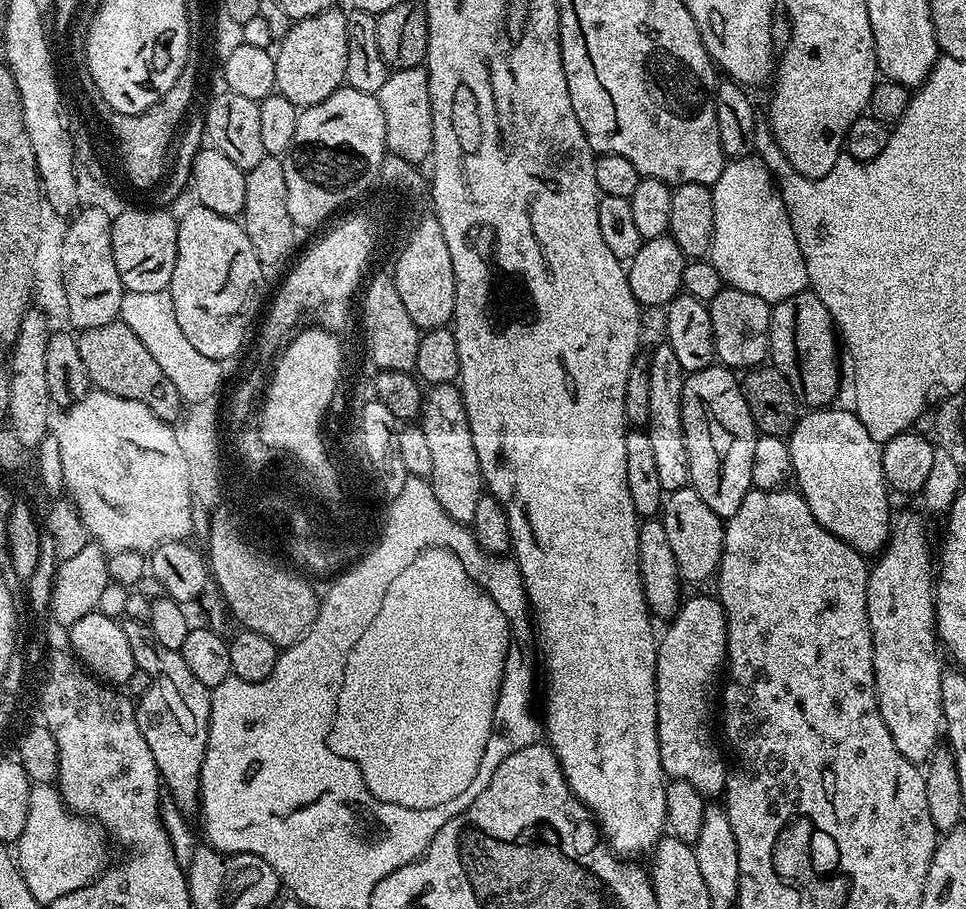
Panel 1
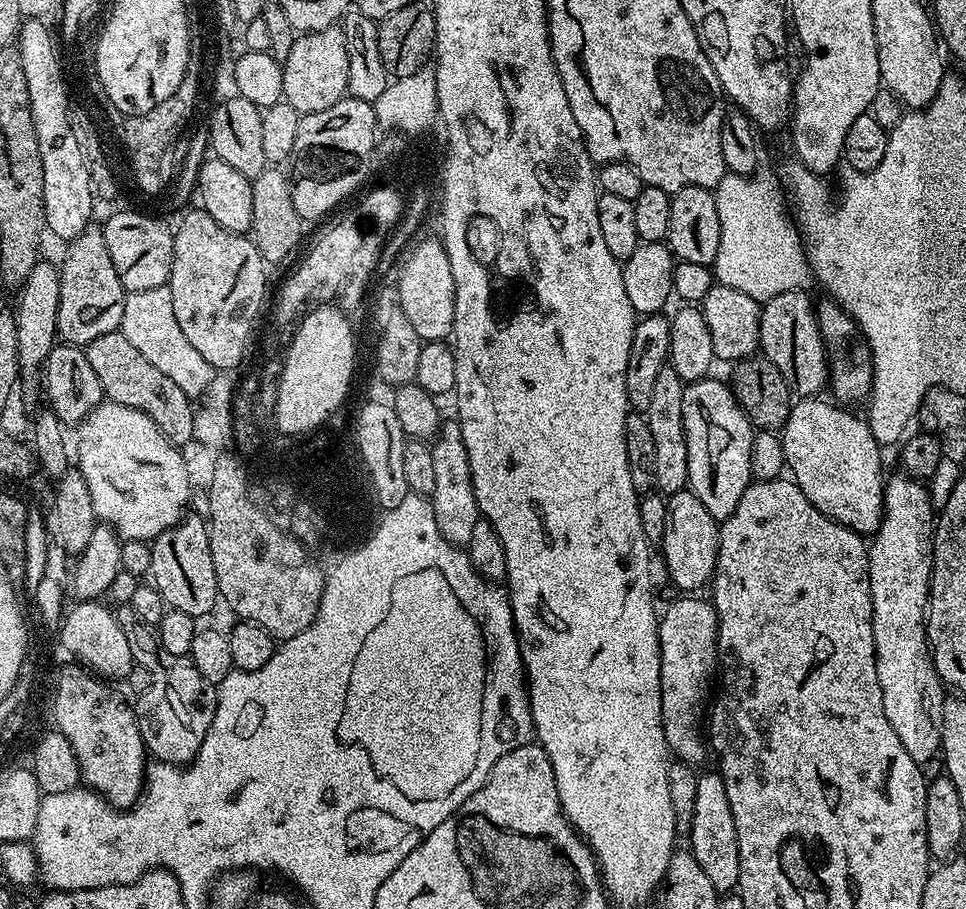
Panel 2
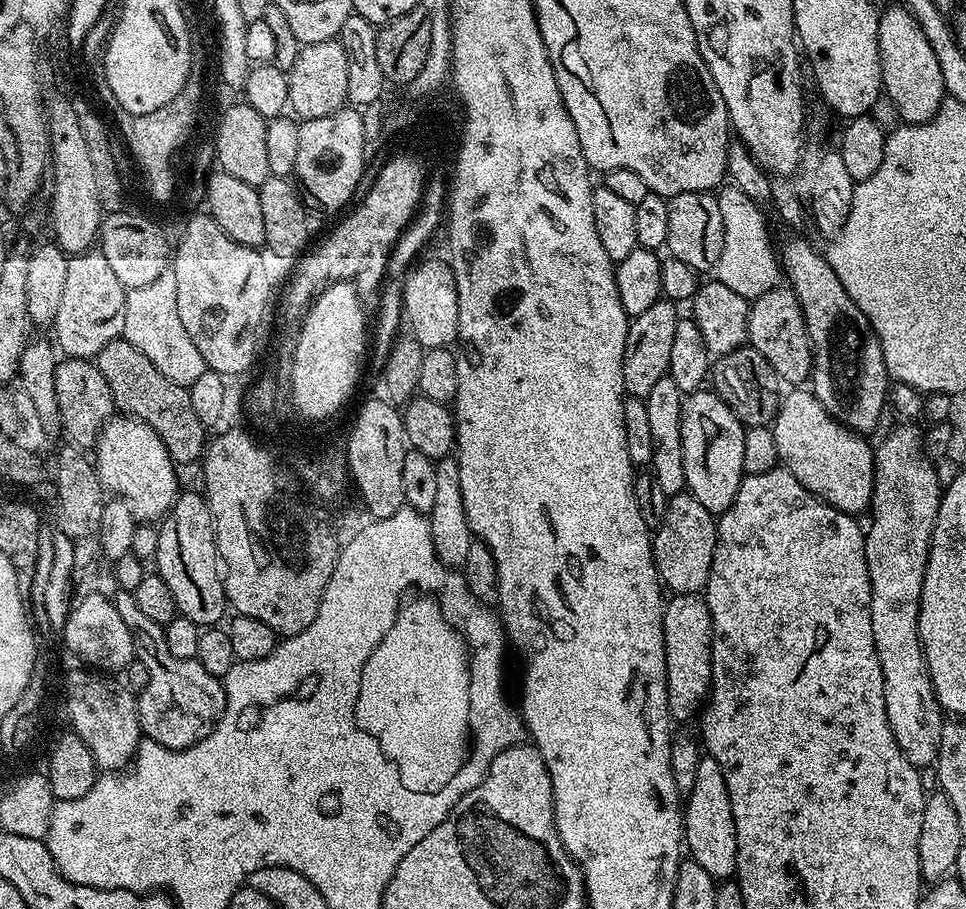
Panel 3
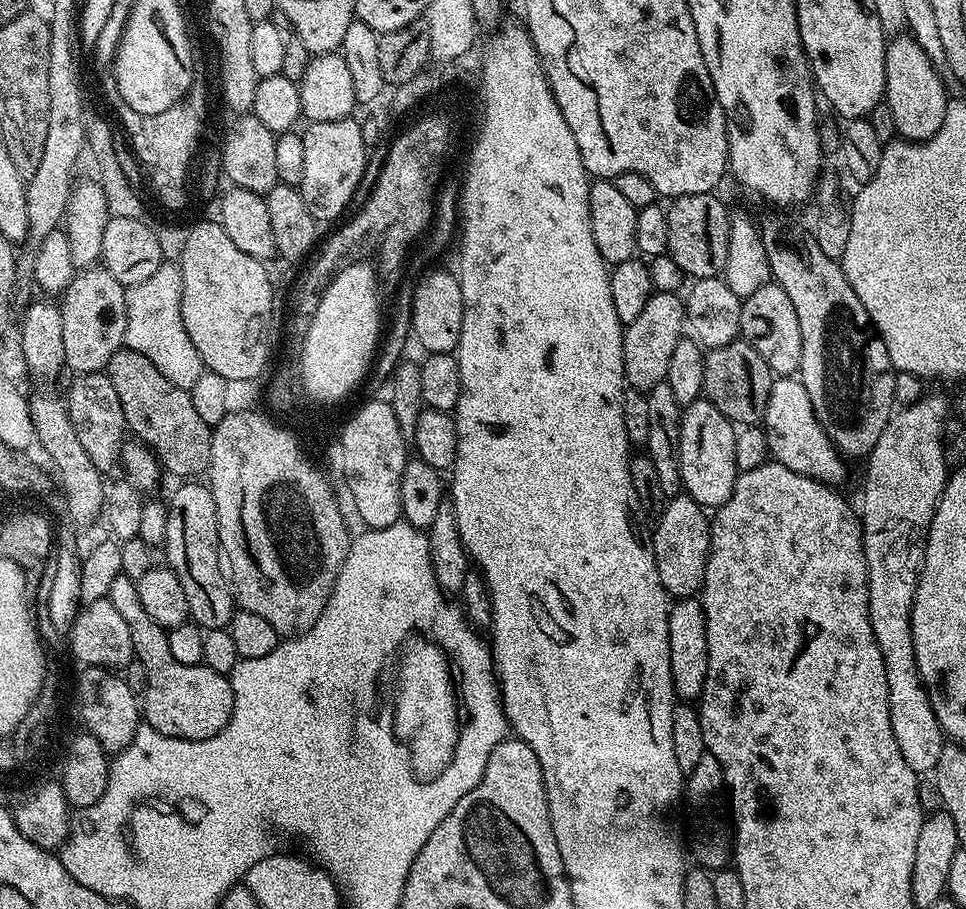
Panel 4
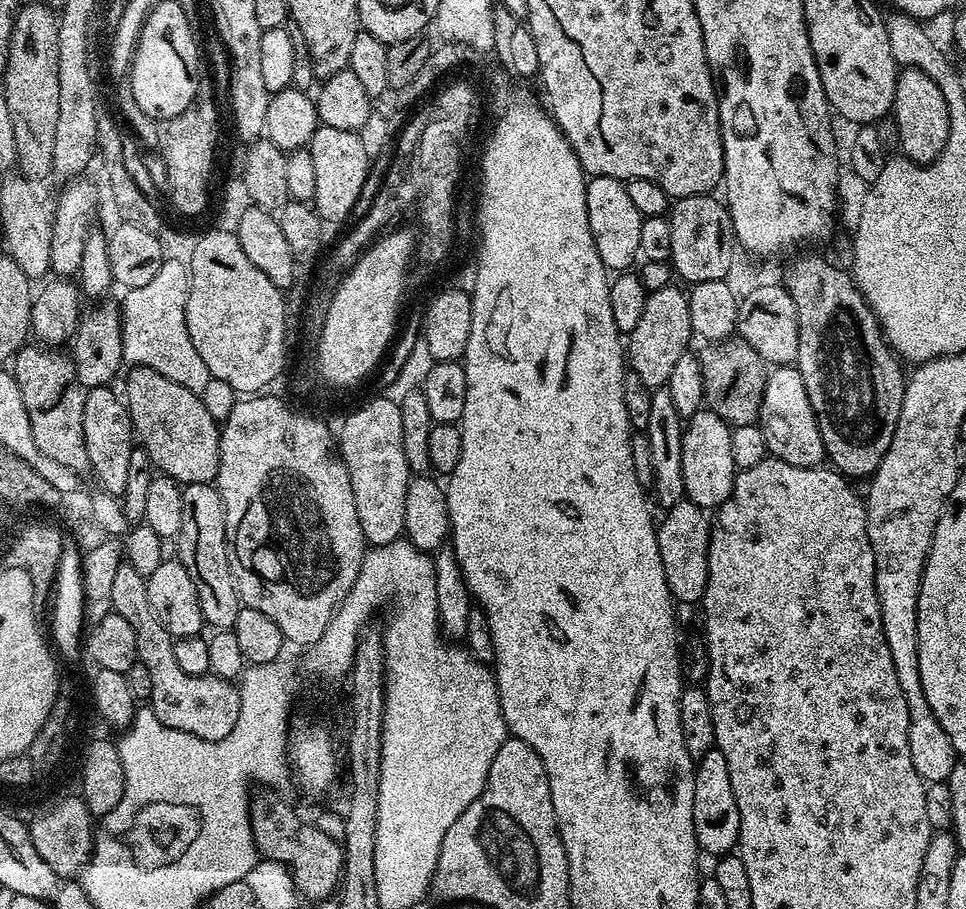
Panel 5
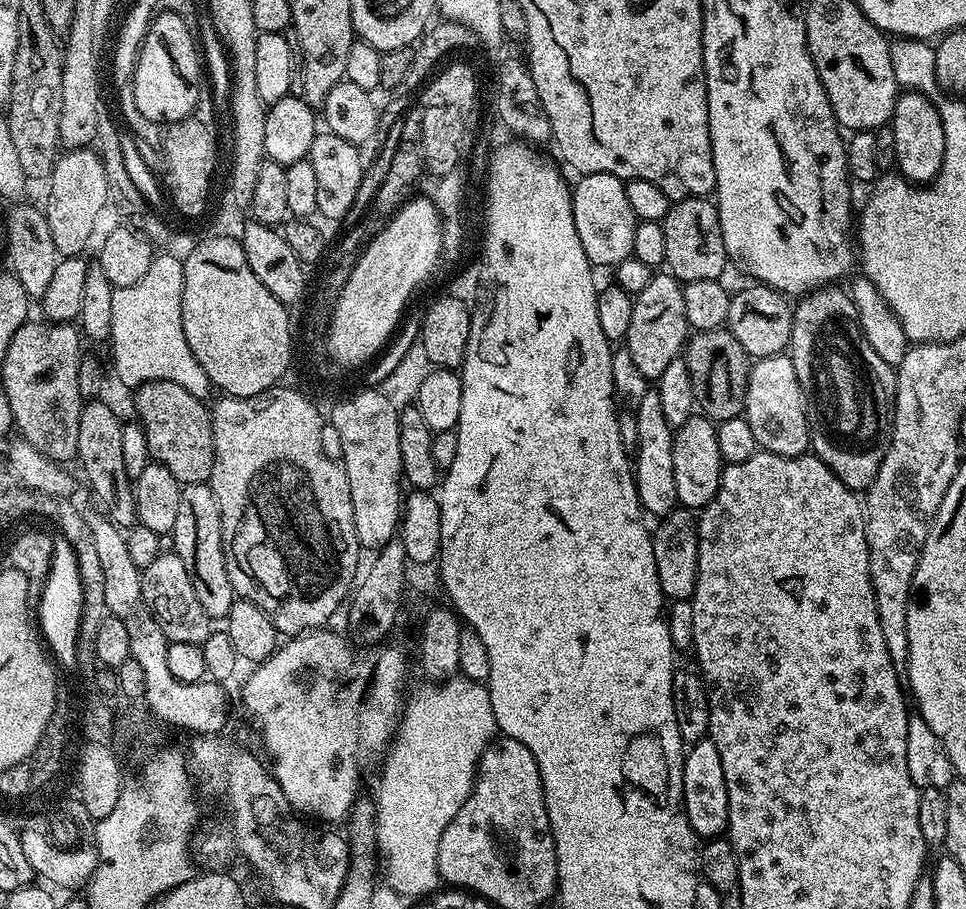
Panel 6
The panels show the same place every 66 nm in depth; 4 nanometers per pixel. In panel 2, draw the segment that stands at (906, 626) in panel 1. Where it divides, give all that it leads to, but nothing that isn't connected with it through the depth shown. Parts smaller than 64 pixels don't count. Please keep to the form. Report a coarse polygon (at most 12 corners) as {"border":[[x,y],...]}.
{"border":[[884,482],[868,544],[882,706],[906,754],[940,751],[928,647],[934,509]]}

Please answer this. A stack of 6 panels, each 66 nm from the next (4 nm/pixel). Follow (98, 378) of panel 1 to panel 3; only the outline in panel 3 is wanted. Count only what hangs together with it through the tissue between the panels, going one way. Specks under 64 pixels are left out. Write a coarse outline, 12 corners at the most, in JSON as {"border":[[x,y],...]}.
{"border":[[123,338],[94,362],[123,415],[177,465],[206,448],[189,389]]}

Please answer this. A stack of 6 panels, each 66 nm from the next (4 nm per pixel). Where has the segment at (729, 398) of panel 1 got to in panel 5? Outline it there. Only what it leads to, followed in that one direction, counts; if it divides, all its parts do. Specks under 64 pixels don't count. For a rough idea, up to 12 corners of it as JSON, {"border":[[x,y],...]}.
{"border":[[701,410],[682,428],[682,482],[715,510],[738,471],[732,428]]}

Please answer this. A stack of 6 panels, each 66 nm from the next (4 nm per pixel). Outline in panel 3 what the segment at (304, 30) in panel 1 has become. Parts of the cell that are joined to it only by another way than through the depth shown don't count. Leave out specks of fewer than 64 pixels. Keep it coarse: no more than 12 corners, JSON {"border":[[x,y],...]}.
{"border":[[339,39],[303,45],[286,75],[297,121],[345,107]]}

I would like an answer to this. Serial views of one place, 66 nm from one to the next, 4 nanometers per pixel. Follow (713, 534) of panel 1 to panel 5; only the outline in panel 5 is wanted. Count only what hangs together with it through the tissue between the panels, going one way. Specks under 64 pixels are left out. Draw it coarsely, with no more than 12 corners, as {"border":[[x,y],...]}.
{"border":[[687,498],[656,524],[673,601],[703,601],[709,517]]}

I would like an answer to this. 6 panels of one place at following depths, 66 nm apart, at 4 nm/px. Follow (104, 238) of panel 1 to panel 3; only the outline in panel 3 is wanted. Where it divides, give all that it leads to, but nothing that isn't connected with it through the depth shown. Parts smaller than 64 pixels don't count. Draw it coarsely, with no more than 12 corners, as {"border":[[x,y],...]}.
{"border":[[99,249],[71,257],[52,325],[69,359],[123,335],[124,284]]}

